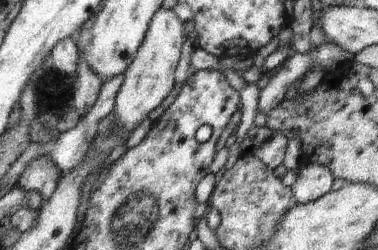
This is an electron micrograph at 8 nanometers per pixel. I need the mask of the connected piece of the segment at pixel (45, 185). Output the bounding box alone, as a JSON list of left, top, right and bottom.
[17,155,60,204]

